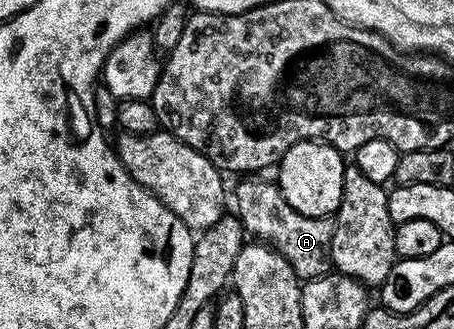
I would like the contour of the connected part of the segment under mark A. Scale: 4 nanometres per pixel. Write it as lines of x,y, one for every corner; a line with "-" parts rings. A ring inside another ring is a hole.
254,176
245,177
236,186
236,191
231,191
230,198
236,201
235,217
240,219
244,225
245,235
254,237
261,243
267,244
273,250
277,250
283,258
290,264
292,271
296,273
301,283
309,282
315,278
320,278
329,273
332,266
332,237
334,236
335,221
331,217
311,218
310,216
302,216
302,212
294,212
294,208
290,208
290,204
286,204
286,200
282,196
279,185
275,181
258,182

